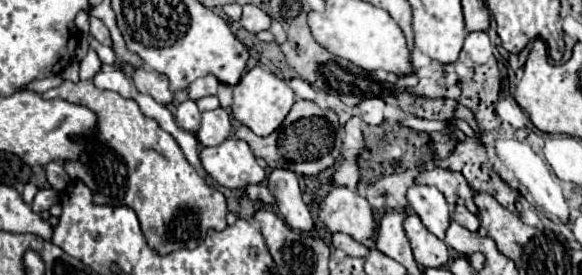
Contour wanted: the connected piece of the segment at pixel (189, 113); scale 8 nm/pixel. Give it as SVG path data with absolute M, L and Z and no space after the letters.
M186 100L178 106L176 110L176 124L186 130L186 132L192 132L196 134L198 128L200 128L200 110L196 106L194 100Z

